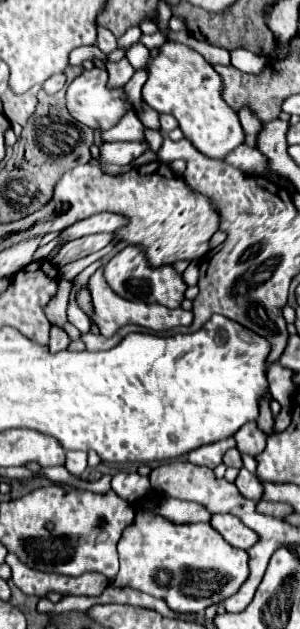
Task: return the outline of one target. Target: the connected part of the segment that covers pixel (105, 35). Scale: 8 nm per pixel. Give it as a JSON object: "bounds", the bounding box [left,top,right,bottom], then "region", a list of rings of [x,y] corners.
{"bounds":[97,26,117,54],"region":[[[99,26],[97,32],[99,32],[99,36],[97,36],[97,48],[101,52],[105,52],[105,54],[113,52],[117,48],[117,38],[107,28],[101,28],[101,26]]]}

